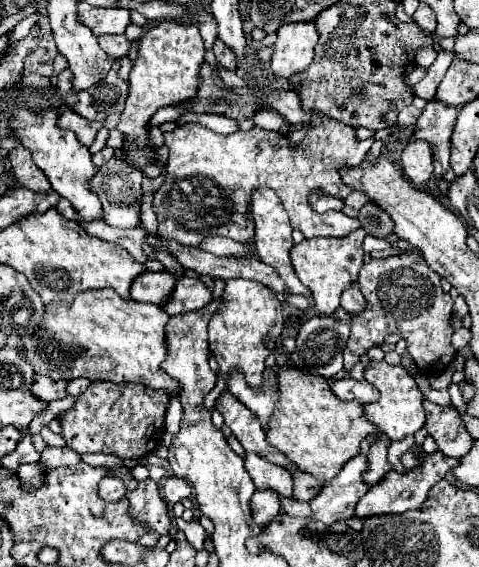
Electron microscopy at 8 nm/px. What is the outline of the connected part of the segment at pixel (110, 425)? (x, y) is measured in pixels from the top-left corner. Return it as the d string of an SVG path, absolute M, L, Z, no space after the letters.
M93 382L77 402L59 416L65 446L75 452L115 454L119 458L143 458L163 440L163 422L171 396L167 390L153 390L143 384Z

